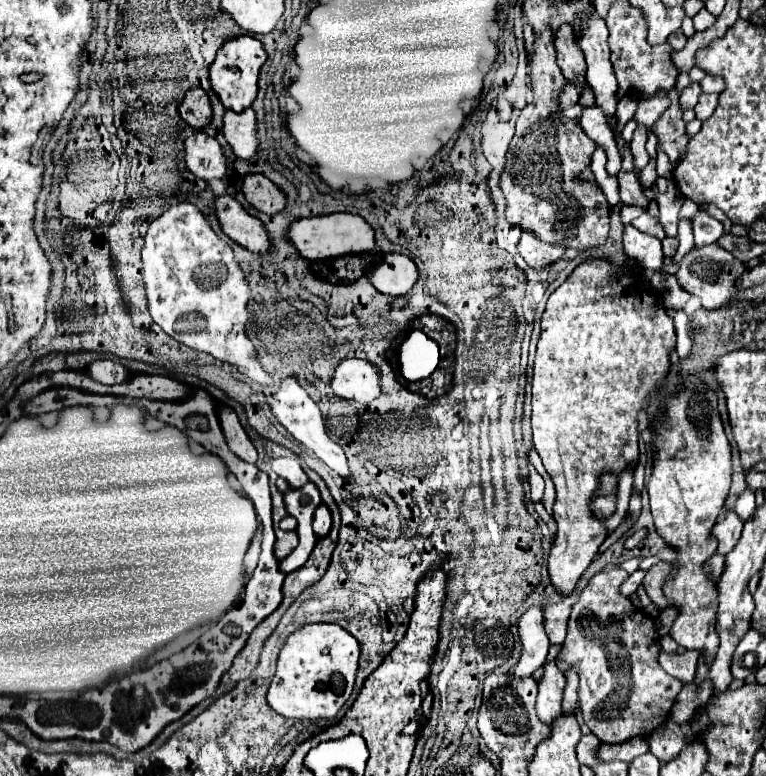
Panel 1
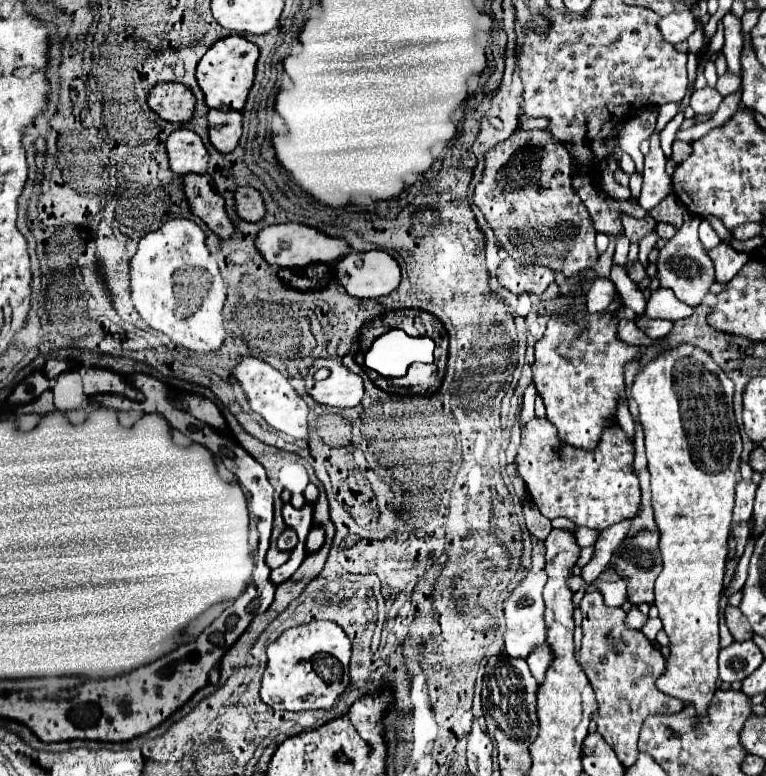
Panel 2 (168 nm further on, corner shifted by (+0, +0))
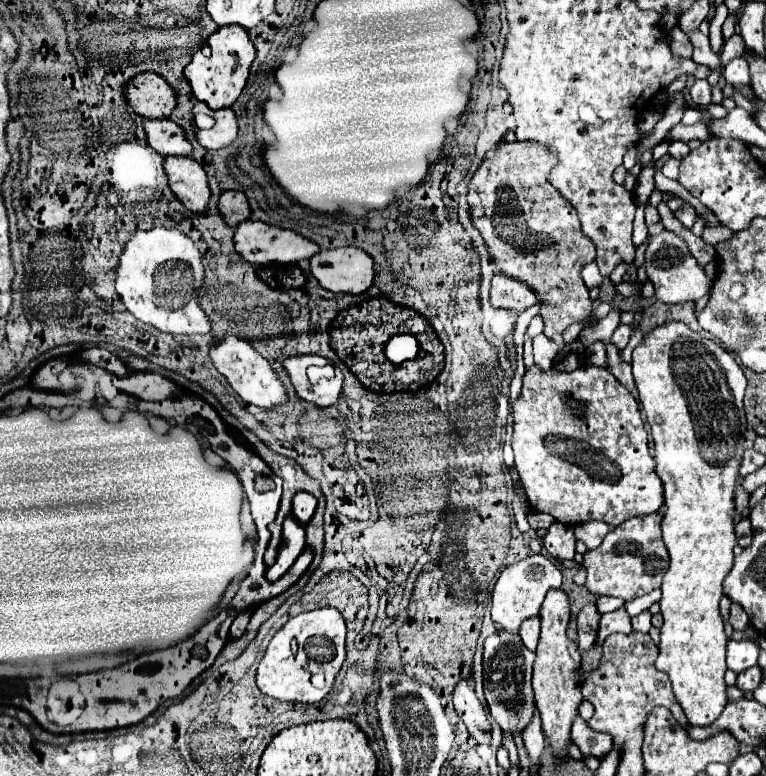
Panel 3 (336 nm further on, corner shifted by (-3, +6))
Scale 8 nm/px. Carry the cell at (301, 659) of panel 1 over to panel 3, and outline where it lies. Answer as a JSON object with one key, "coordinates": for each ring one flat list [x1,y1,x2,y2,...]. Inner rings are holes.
{"coordinates":[[333,607,301,613,289,619,269,641,269,647,257,669,259,689,279,701,317,703,329,695,335,677,345,661,345,621],[313,675,323,675,323,687,311,683]]}

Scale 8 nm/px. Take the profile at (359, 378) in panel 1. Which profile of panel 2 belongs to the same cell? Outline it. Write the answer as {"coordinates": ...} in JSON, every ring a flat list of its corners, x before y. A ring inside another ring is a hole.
{"coordinates":[[316,359,308,369,306,393,320,405,346,409,360,403,364,395,364,387,362,387,362,379,356,373,348,371,342,363,332,359],[322,367,328,367,332,375,326,381,316,381,314,371]]}

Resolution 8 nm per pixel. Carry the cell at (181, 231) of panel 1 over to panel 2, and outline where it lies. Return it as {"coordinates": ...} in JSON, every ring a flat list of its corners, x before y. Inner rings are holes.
{"coordinates":[[172,219,166,221,158,231,146,233,138,243,136,255,130,259,130,295,134,309,154,331,168,335,174,343,190,351,216,351,226,339,220,313,226,299,226,285,204,239,204,231,196,223,188,219]]}

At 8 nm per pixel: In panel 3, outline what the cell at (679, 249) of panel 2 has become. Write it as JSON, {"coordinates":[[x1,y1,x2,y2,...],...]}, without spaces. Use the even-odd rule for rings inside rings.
{"coordinates":[[661,231,653,235,649,247,645,251,645,267,647,277,655,285,655,295,663,303,681,303,681,301,697,301,711,289,711,279,705,275,705,269,697,263,697,259,689,253,687,243,679,239,671,231]]}

